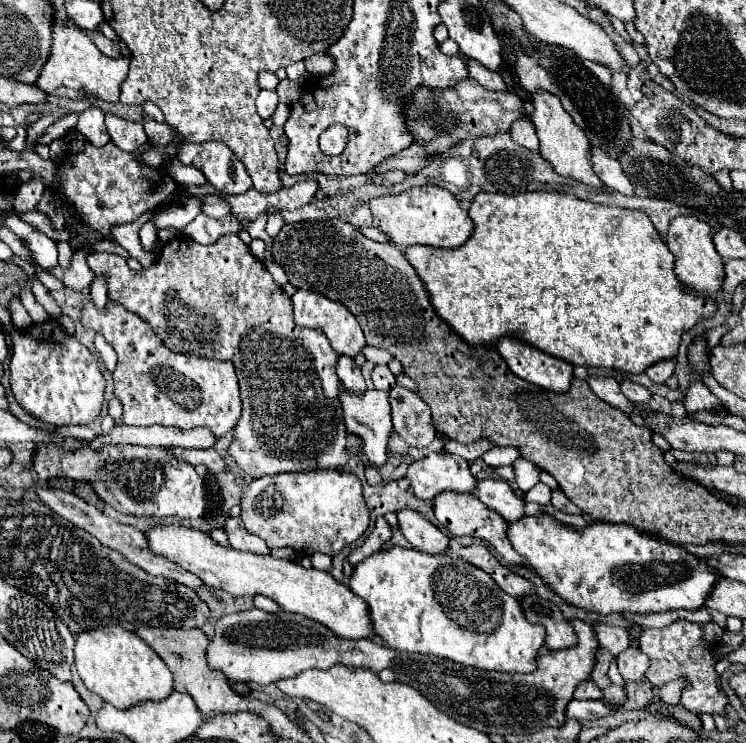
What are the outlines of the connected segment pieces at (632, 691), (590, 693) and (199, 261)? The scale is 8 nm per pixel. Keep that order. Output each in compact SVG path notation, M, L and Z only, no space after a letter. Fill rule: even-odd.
M642 679L642 681L636 681L636 683L626 683L626 689L628 689L628 701L624 703L626 709L640 711L654 697L654 685L648 679Z
M582 681L576 687L574 697L578 697L578 699L602 699L602 691L592 681Z
M224 235L212 245L178 237L162 247L154 267L136 273L128 269L122 257L112 253L92 253L88 265L96 275L108 275L108 297L144 317L168 347L208 359L230 359L236 365L244 415L236 425L230 455L246 475L256 479L282 471L346 465L346 427L340 413L340 379L336 375L338 353L328 345L320 329L306 329L294 323L292 299L238 235Z

